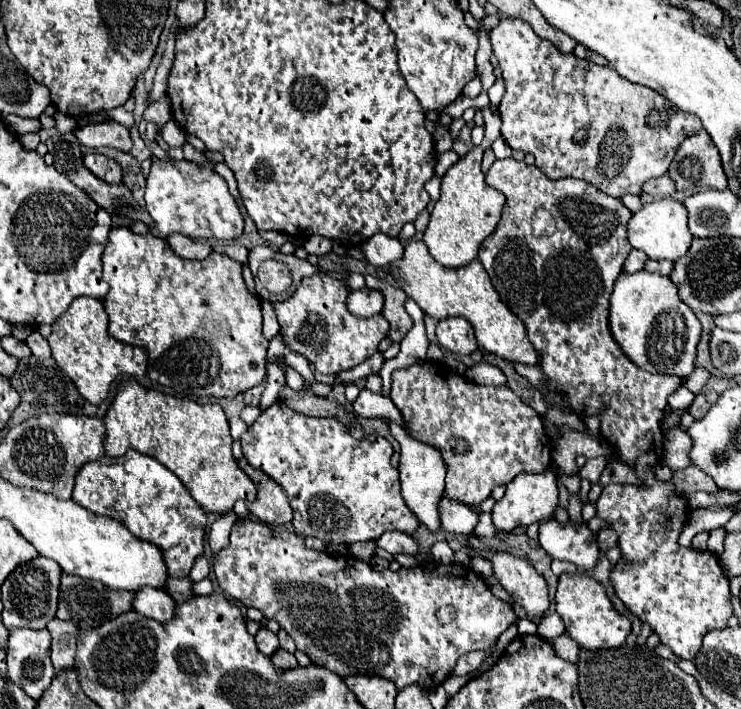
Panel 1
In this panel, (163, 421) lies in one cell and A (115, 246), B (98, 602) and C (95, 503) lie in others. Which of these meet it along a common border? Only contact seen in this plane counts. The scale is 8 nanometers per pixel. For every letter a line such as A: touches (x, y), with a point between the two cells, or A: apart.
A: touches (197, 399)
B: apart
C: touches (167, 469)

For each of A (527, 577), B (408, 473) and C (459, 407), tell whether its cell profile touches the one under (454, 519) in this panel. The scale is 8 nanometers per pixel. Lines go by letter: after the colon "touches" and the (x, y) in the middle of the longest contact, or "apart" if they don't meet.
A: apart
B: touches (438, 511)
C: touches (456, 499)

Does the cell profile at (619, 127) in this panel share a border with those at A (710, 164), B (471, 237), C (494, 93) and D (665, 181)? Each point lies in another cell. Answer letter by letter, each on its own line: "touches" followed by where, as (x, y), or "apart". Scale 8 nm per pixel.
A: touches (679, 146)
B: touches (501, 125)
C: touches (505, 90)
D: touches (652, 179)

